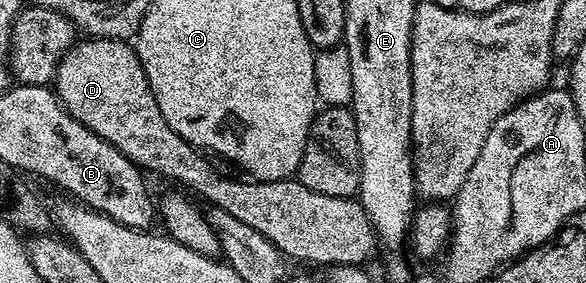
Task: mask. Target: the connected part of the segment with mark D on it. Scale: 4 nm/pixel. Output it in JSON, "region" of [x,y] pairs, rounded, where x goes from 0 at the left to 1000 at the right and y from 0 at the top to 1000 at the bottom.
{"region":[[[164,131],[160,138],[142,138],[123,159],[121,177],[101,212],[101,233],[97,237],[90,283],[90,325],[94,339],[99,343],[101,360],[118,392],[118,406],[125,406],[125,420],[131,420],[131,435],[138,435],[145,449],[152,449],[152,463],[172,477],[172,491],[179,491],[188,512],[200,519],[200,534],[206,534],[206,548],[218,555],[229,583],[235,583],[239,601],[249,604],[253,615],[256,615],[254,608],[273,611],[275,622],[287,625],[292,640],[300,640],[300,647],[305,650],[300,657],[311,661],[328,686],[333,678],[340,696],[348,696],[348,714],[352,714],[353,724],[377,731],[384,746],[391,746],[391,760],[398,760],[398,774],[411,774],[411,788],[425,788],[425,802],[432,802],[432,816],[445,816],[445,830],[452,830],[452,845],[459,845],[459,859],[466,859],[473,869],[473,876],[481,887],[485,912],[495,915],[498,926],[502,926],[500,919],[526,922],[531,936],[558,936],[556,943],[570,943],[573,936],[611,936],[619,943],[628,933],[625,922],[638,901],[640,880],[643,883],[640,809],[630,788],[630,760],[623,760],[618,724],[613,721],[606,696],[548,689],[541,675],[527,675],[527,661],[520,661],[507,633],[491,633],[488,640],[439,640],[433,633],[392,640],[391,629],[379,625],[379,618],[360,587],[362,558],[358,551],[348,548],[334,516],[324,512],[319,498],[312,498],[309,477],[302,477],[288,449],[288,435],[282,435],[282,406],[275,406],[275,378],[268,378],[268,350],[254,307],[254,279],[241,237],[237,191],[230,184],[229,170],[225,170],[218,148],[188,145],[186,138]]]}

